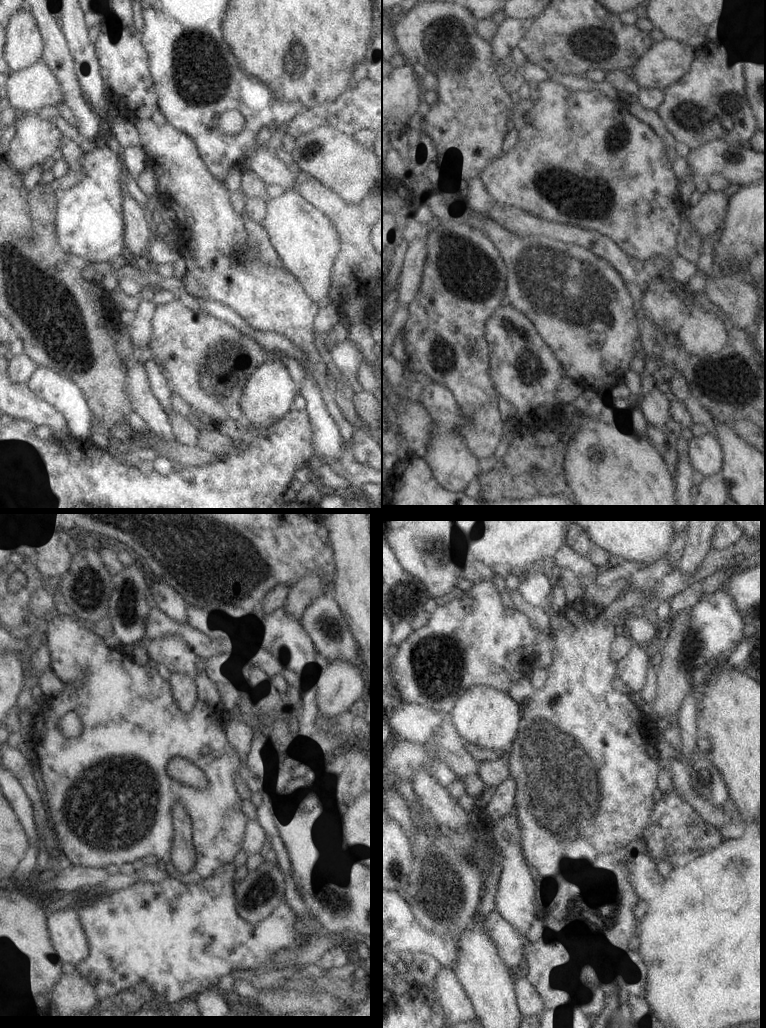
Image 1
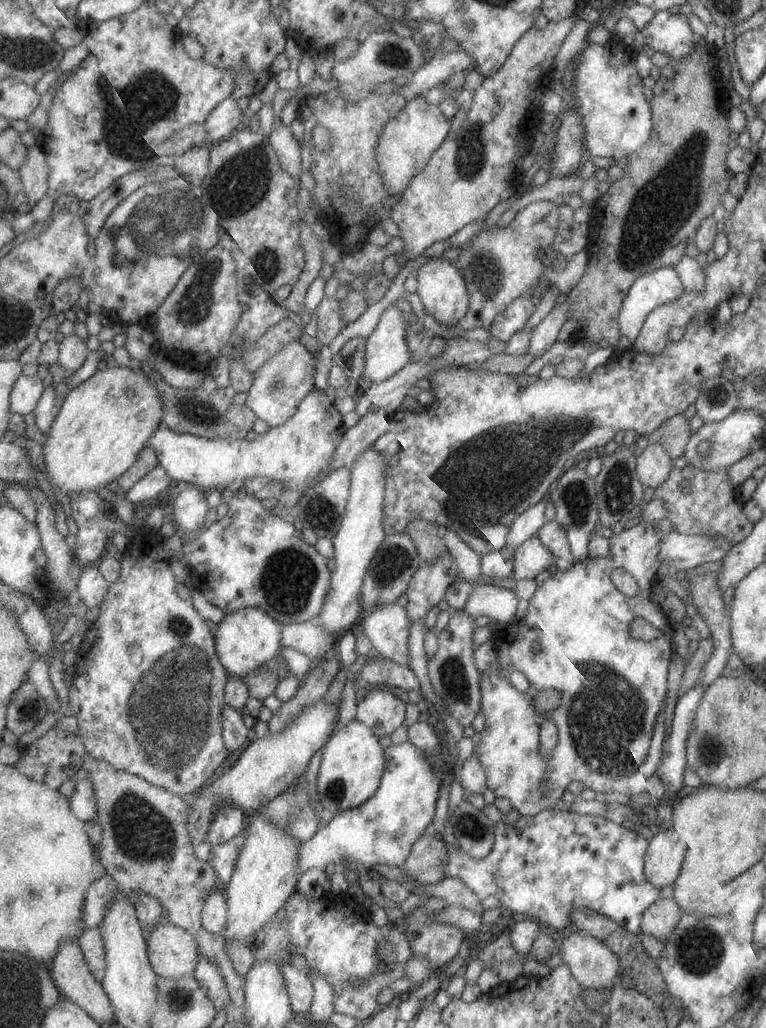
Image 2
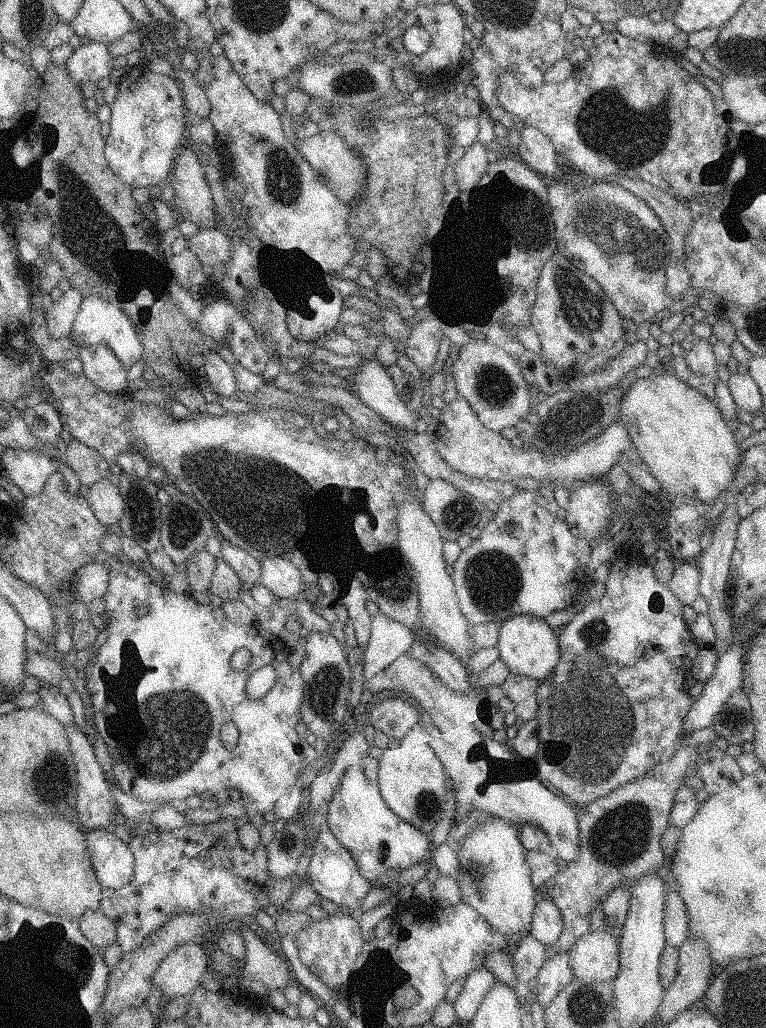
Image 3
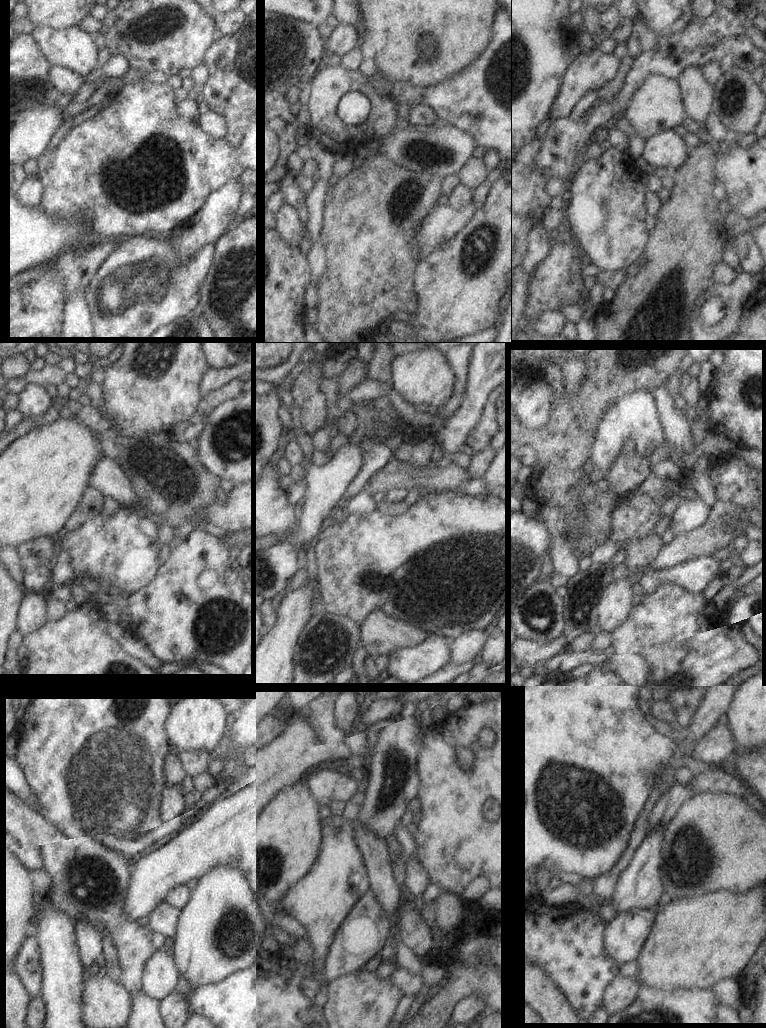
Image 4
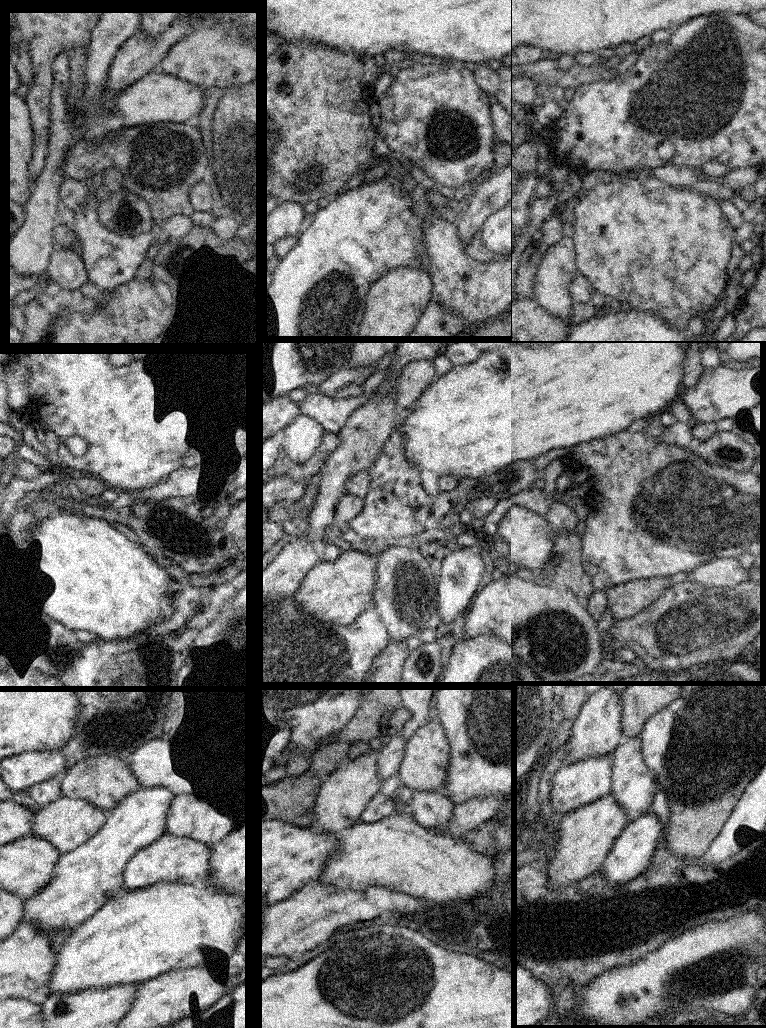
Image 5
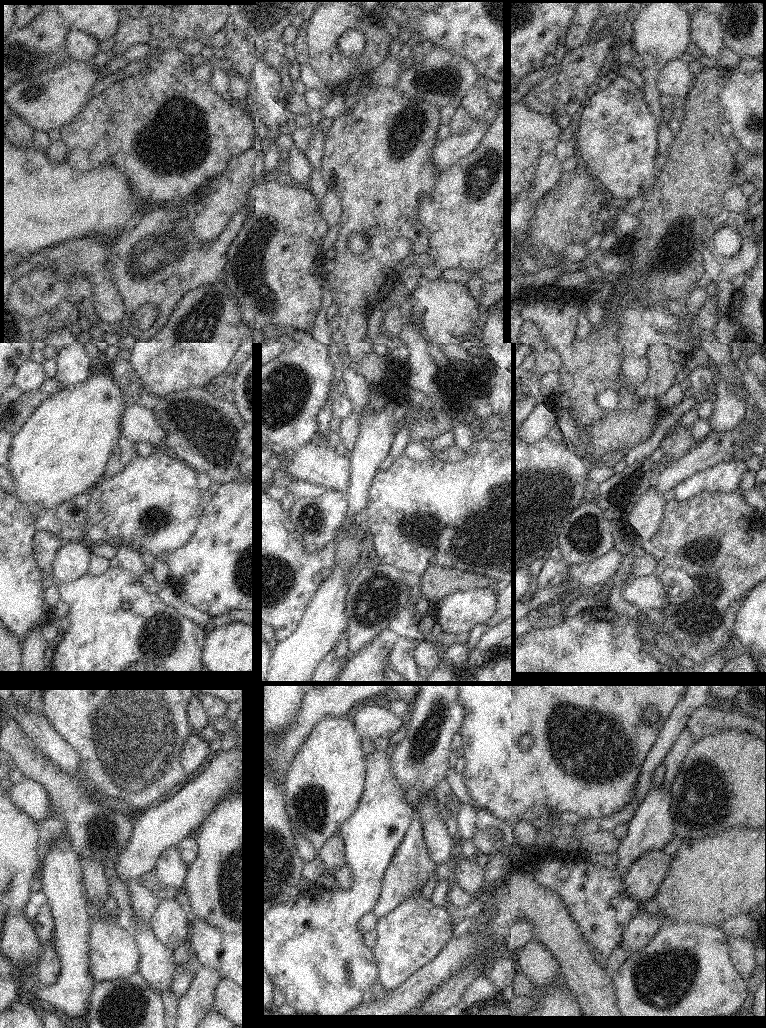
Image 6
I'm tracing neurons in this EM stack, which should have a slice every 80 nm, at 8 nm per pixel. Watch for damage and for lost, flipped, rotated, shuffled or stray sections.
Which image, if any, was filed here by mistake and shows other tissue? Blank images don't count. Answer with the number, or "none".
5

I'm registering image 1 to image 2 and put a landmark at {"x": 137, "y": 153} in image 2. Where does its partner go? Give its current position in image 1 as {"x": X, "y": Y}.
{"x": 585, "y": 215}

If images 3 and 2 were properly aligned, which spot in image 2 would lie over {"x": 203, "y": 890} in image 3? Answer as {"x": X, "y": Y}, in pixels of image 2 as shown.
{"x": 558, "y": 876}

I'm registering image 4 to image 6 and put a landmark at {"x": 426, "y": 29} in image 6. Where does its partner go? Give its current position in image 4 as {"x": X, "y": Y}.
{"x": 427, "y": 96}

